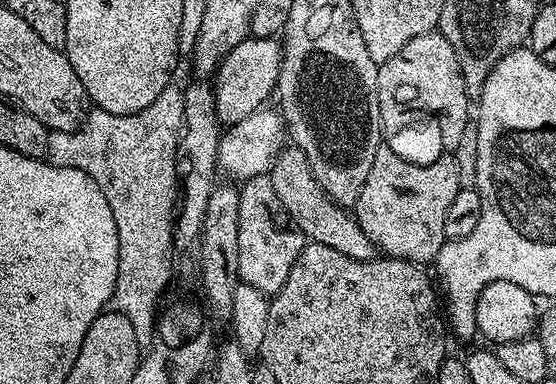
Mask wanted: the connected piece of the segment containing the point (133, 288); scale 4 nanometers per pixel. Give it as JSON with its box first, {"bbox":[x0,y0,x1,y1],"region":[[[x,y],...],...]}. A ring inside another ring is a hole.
{"bbox":[46,84,183,344],"region":[[[172,84],[164,88],[155,105],[142,114],[110,114],[95,108],[92,114],[90,111],[84,117],[78,130],[53,130],[47,135],[46,161],[56,166],[77,168],[88,174],[99,185],[101,192],[105,192],[109,208],[113,208],[119,241],[119,263],[109,306],[128,318],[143,344],[152,341],[157,315],[164,301],[163,293],[171,282],[171,250],[175,246],[177,191],[180,189],[179,176],[175,173],[175,156],[181,133],[183,105],[183,95],[177,86]]]}

